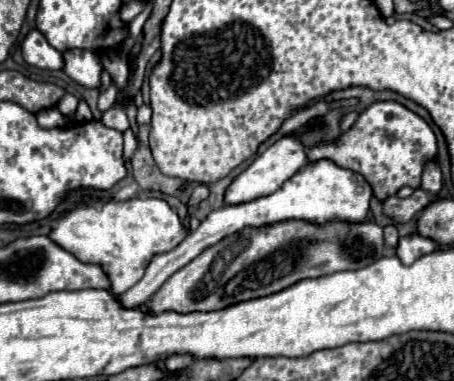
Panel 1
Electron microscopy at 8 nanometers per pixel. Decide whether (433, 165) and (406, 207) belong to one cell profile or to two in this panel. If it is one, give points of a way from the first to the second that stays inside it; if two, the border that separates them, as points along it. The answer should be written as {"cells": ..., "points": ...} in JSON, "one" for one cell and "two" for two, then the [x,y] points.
{"cells":"two","points":[[420,187],[423,188],[423,190],[427,190],[427,192],[430,192],[432,195],[435,196]]}

